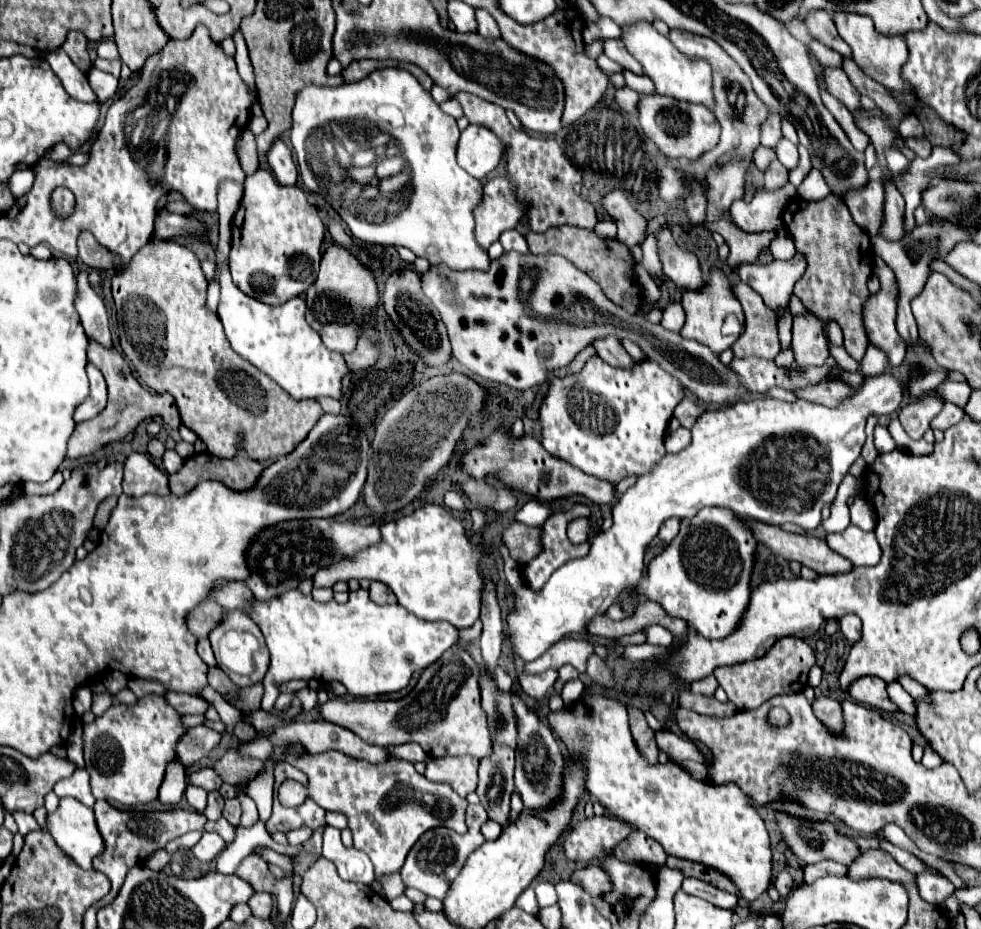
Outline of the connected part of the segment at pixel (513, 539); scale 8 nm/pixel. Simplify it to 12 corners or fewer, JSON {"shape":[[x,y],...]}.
{"shape":[[514,522],[502,532],[510,556],[524,566],[540,552],[540,528]]}

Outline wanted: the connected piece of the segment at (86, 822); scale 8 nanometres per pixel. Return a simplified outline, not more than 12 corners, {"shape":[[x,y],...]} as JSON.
{"shape":[[62,798],[46,814],[56,846],[84,870],[104,842],[92,808]]}

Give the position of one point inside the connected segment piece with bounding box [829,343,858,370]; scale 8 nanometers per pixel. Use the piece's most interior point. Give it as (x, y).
(844, 361)

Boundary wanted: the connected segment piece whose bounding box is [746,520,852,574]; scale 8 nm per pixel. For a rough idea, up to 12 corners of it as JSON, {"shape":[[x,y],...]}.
{"shape":[[746,520],[776,556],[816,574],[852,570],[852,562],[814,536]]}

